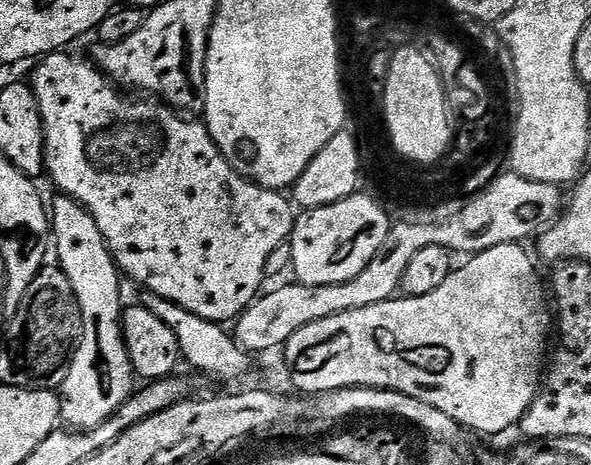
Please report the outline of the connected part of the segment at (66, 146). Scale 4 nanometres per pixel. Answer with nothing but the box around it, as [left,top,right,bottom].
[30,52,298,324]

